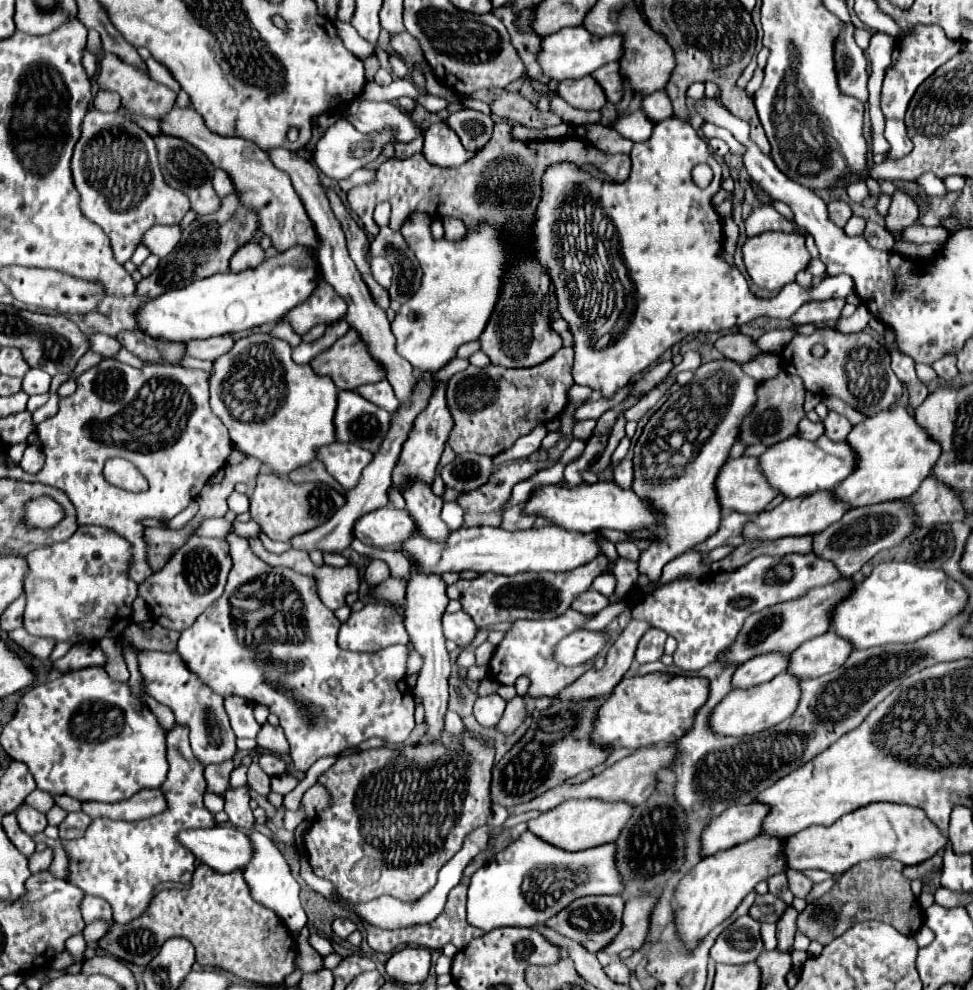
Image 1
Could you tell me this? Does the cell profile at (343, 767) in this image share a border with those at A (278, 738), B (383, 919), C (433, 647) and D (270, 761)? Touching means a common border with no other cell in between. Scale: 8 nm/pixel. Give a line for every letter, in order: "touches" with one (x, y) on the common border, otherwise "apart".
A: apart
B: touches (437, 873)
C: touches (432, 740)
D: apart

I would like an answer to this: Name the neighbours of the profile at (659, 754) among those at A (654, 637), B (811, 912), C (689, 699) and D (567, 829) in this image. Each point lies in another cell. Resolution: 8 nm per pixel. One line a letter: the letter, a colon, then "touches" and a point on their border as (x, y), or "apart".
A: apart
B: apart
C: touches (650, 745)
D: touches (589, 798)

